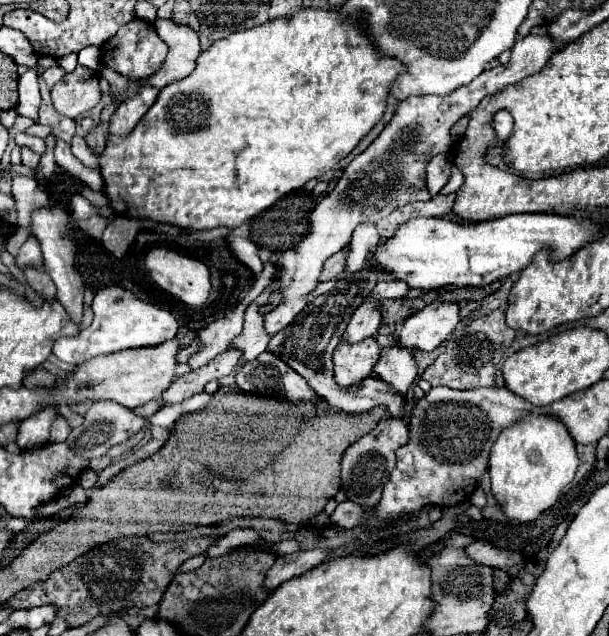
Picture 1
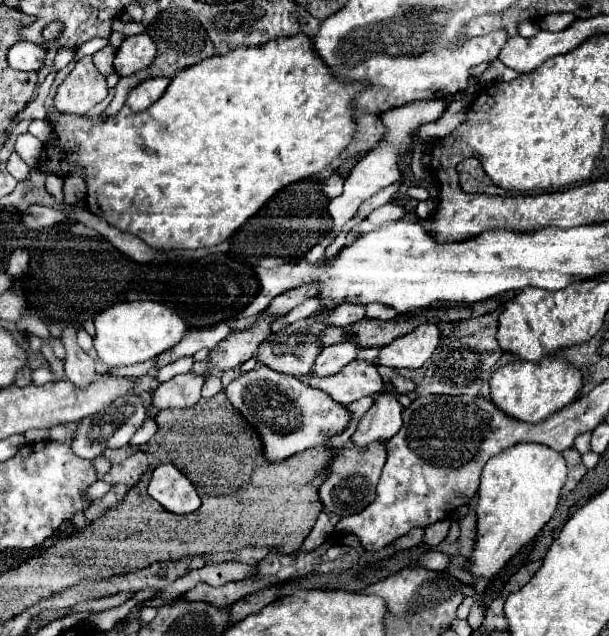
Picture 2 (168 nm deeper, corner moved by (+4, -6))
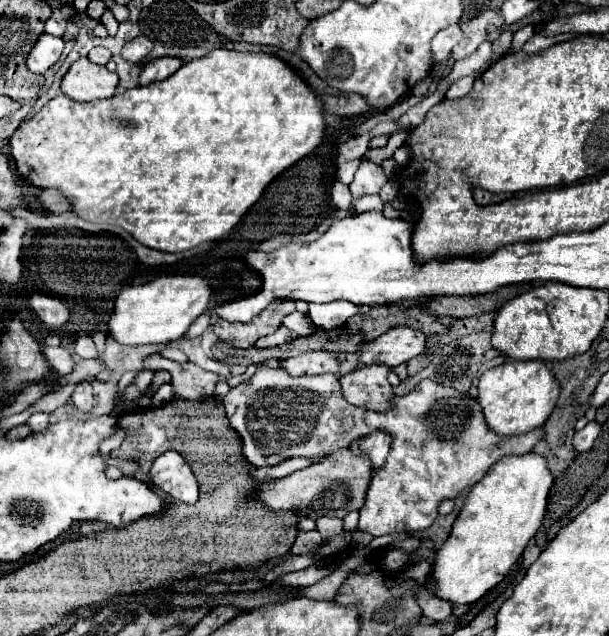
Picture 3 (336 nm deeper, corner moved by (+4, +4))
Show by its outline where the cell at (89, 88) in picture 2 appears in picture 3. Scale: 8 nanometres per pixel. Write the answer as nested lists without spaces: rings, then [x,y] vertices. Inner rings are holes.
[[[88,58],[76,60],[62,78],[62,92],[78,102],[110,98],[118,86],[118,74],[106,66],[92,64]]]

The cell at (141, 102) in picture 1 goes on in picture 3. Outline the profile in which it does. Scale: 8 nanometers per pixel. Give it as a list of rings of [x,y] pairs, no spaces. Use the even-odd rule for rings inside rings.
[[[164,56],[164,58],[158,58],[158,60],[150,60],[144,66],[144,72],[140,76],[140,84],[152,84],[152,82],[164,80],[170,74],[174,74],[182,64],[184,64],[184,60],[178,60],[174,56]]]

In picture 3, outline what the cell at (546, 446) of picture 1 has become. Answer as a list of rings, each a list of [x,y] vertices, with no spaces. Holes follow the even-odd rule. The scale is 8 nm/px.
[[[528,452],[498,460],[492,470],[472,486],[452,524],[448,540],[436,550],[432,568],[436,596],[452,606],[472,604],[500,584],[540,528],[552,482],[554,476],[548,470],[548,460],[542,456]]]

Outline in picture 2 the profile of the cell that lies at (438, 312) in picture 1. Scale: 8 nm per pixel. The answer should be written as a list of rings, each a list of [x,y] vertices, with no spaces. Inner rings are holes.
[[[422,324],[410,334],[396,338],[380,350],[378,364],[390,368],[420,368],[436,350],[440,328],[436,324]]]

